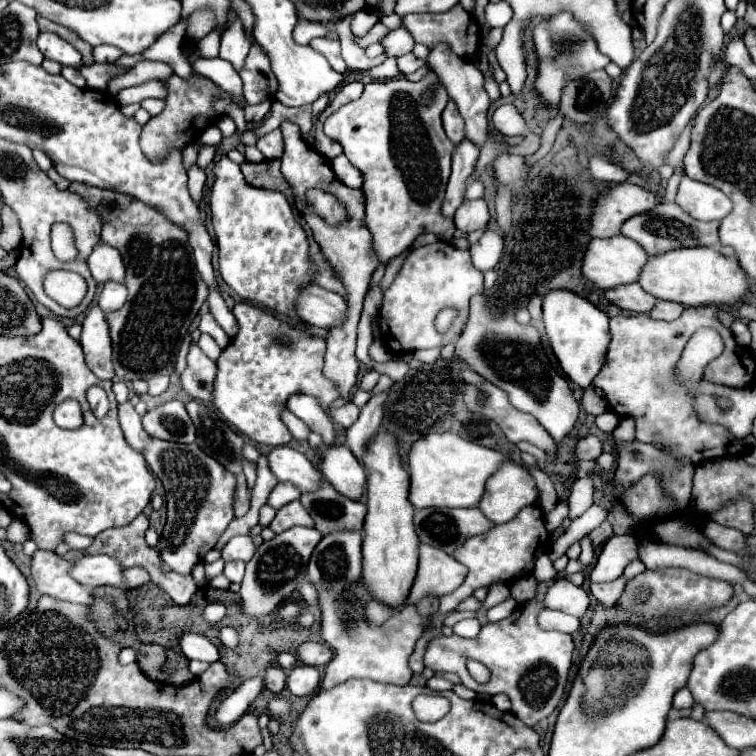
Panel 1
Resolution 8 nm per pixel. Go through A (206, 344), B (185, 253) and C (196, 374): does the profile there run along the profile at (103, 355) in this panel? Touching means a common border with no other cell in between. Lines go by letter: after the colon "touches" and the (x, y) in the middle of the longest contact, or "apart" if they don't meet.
A: apart
B: touches (112, 346)
C: apart

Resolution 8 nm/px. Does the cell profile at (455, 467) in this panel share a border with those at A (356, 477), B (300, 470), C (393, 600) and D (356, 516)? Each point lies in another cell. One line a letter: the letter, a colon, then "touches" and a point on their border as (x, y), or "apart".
A: apart
B: apart
C: touches (408, 489)
D: apart

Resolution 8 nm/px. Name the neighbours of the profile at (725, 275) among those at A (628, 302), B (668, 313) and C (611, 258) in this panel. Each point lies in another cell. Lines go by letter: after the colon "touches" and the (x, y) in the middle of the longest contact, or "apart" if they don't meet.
A: touches (645, 290)
B: touches (671, 300)
C: touches (641, 268)

